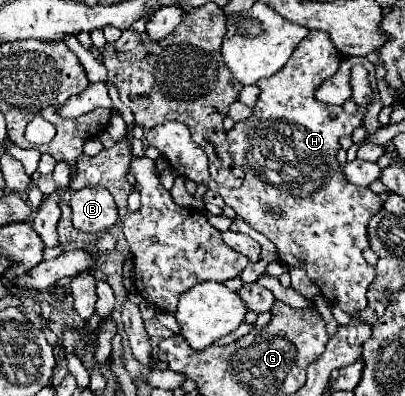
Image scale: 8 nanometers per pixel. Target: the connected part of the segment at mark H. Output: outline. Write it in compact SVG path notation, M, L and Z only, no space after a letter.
M308 32L308 36L298 44L286 66L270 78L258 80L260 96L252 108L252 114L236 122L232 130L228 130L230 156L234 164L244 168L244 184L238 190L228 190L218 186L209 178L209 163L205 152L190 138L188 126L182 122L166 122L148 130L146 140L150 146L158 148L164 158L168 158L170 166L184 178L192 178L197 184L204 184L210 190L216 190L224 202L236 210L240 218L244 218L254 230L262 232L276 248L278 258L288 268L302 268L308 278L322 290L322 294L334 304L340 306L346 314L362 312L366 308L366 288L376 276L374 266L370 266L362 252L368 248L366 228L370 218L382 208L380 196L370 192L370 188L358 188L346 182L342 168L336 160L336 152L340 150L338 140L342 136L352 134L356 126L362 124L360 116L348 116L342 106L330 106L318 102L314 98L316 88L322 86L324 80L338 72L338 50L330 42L330 36L324 32Z

